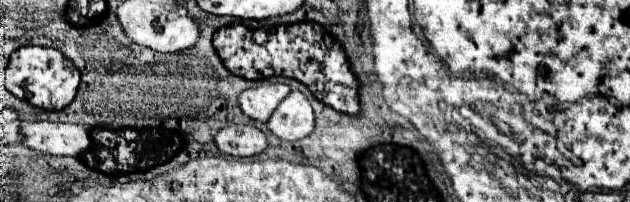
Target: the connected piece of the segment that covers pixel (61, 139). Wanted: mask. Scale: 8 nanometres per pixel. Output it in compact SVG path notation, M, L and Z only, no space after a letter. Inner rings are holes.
M36 121L22 127L26 135L24 145L48 155L70 155L78 157L90 149L90 131L92 127L80 123L54 123L54 121Z

